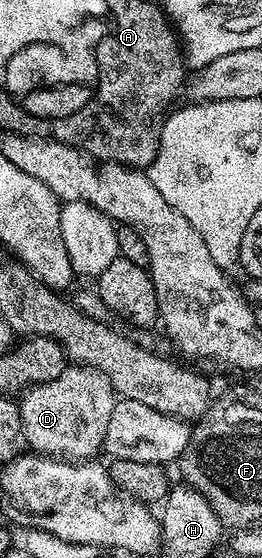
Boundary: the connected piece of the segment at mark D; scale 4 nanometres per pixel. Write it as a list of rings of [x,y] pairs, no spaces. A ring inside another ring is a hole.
[[[74,363],[68,364],[57,379],[53,379],[44,385],[34,385],[22,394],[18,402],[21,423],[23,424],[23,434],[28,446],[36,454],[62,459],[72,463],[83,463],[88,459],[95,459],[103,449],[103,440],[109,431],[109,419],[113,415],[113,407],[117,400],[115,388],[101,375],[101,371],[87,369],[83,365]]]

